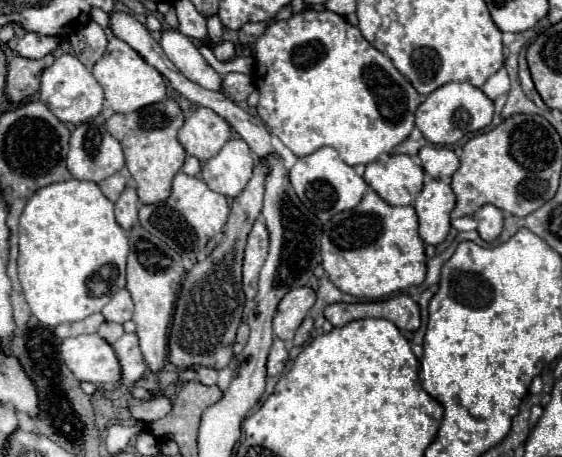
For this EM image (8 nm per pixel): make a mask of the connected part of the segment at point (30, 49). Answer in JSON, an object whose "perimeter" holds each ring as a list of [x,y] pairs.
{"perimeter":[[[28,32],[26,36],[22,36],[18,40],[18,54],[24,56],[24,58],[32,58],[32,60],[38,60],[46,54],[50,54],[56,46],[58,46],[60,38],[58,36],[40,36],[36,32]]]}

